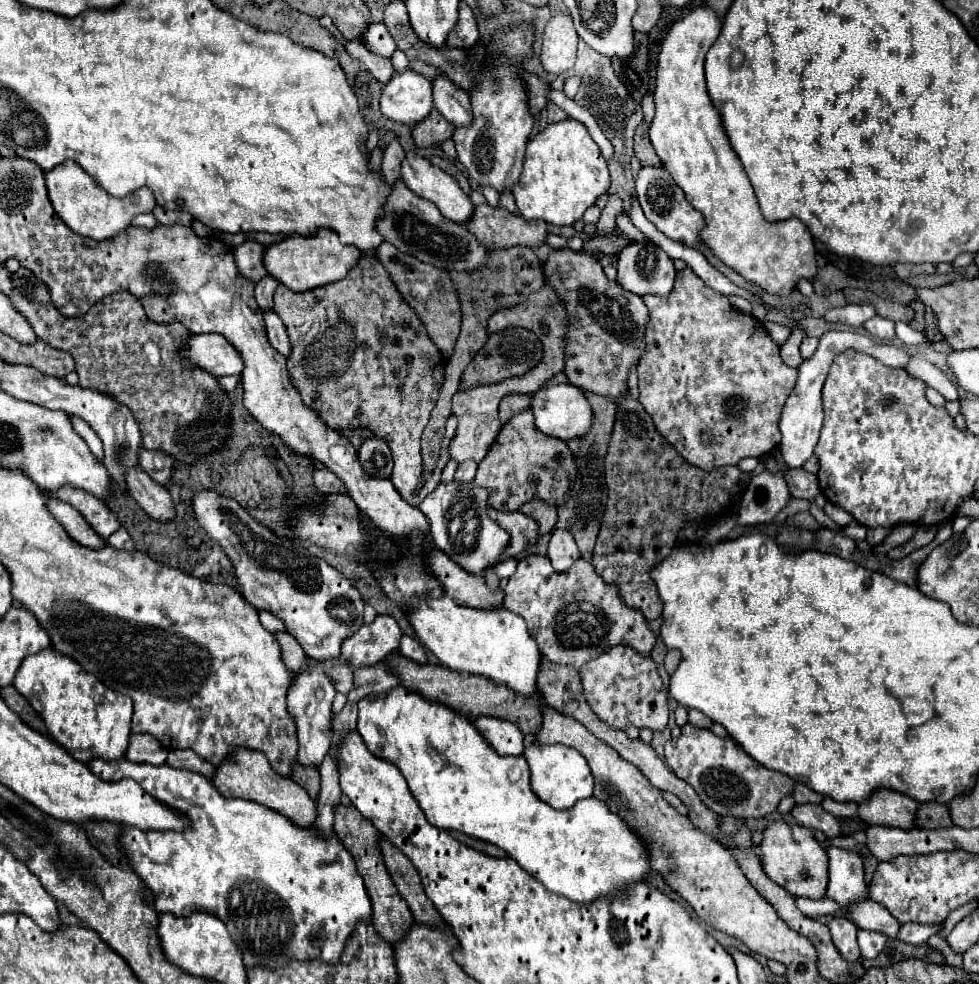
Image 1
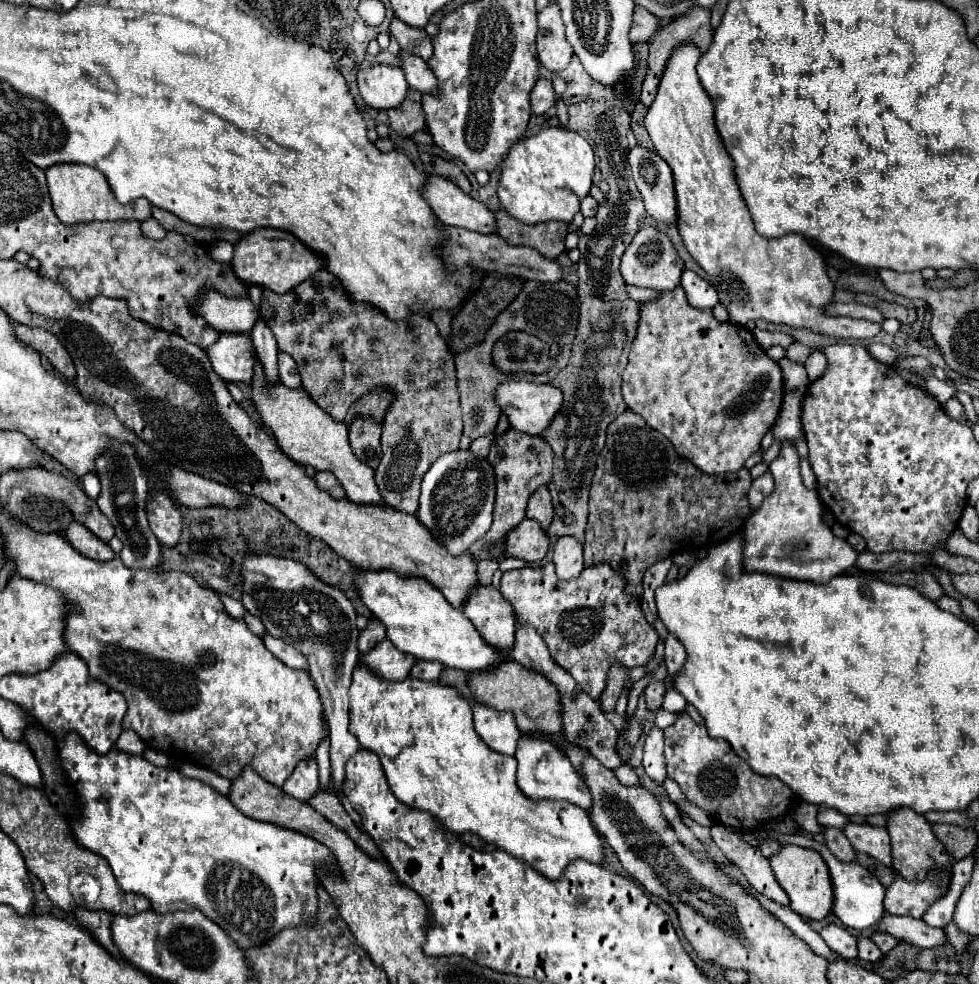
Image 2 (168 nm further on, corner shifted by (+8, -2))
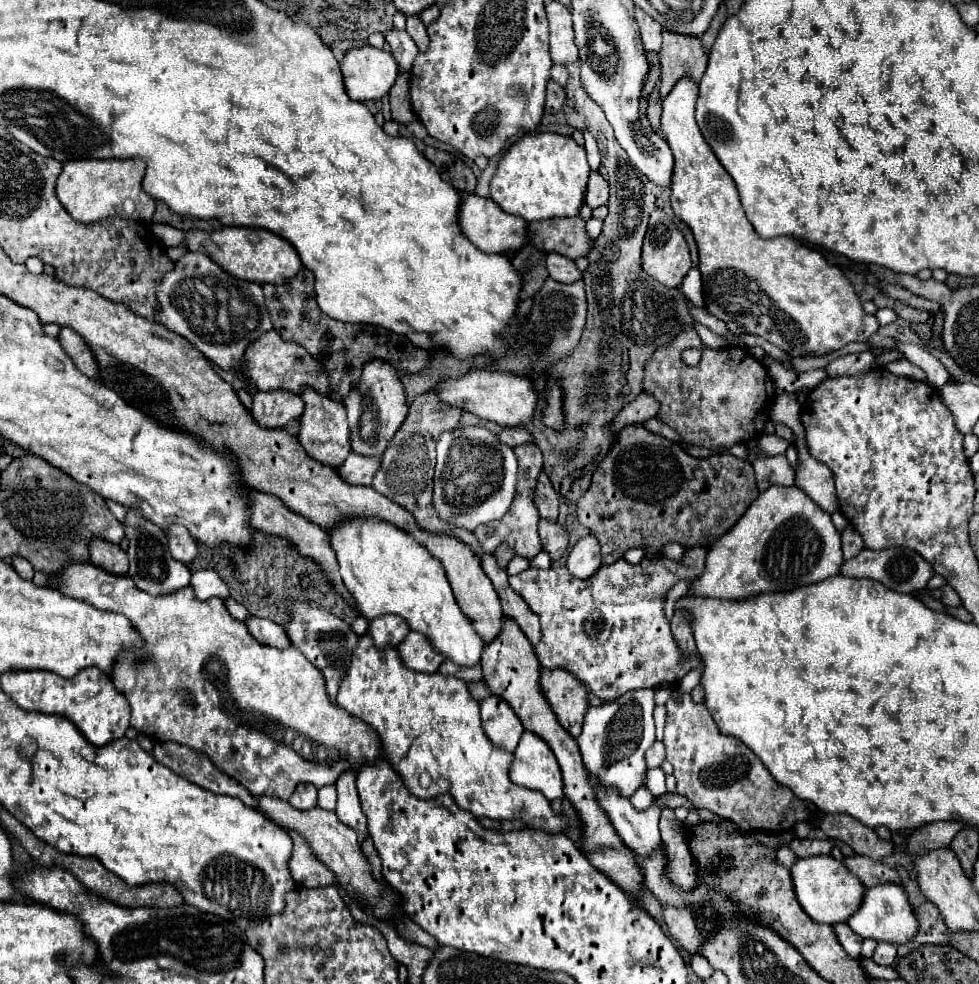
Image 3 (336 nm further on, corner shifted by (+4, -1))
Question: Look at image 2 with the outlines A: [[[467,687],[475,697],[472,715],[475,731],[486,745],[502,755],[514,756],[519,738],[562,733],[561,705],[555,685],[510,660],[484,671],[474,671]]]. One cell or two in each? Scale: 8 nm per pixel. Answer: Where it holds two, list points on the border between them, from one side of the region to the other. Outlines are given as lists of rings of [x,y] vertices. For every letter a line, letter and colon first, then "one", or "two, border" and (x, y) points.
A: two, border (476, 702), (481, 702), (500, 712), (509, 712), (514, 719), (516, 727), (523, 736)

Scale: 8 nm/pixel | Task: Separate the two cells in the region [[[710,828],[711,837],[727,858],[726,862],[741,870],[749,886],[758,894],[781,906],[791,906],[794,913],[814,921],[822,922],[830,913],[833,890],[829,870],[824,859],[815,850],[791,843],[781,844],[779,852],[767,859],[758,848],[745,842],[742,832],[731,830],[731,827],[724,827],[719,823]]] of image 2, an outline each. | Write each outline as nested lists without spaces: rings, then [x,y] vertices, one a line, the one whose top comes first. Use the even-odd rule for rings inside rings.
[[[719,823],[713,824],[710,828],[711,837],[727,858],[726,862],[741,870],[754,891],[767,900],[790,907],[790,900],[775,879],[768,859],[758,848],[745,842],[742,832],[731,830],[731,827],[724,827]]]
[[[787,843],[781,844],[778,853],[771,855],[768,863],[782,891],[790,900],[791,910],[799,916],[814,921],[823,921],[830,913],[833,904],[833,890],[828,867],[815,850]]]

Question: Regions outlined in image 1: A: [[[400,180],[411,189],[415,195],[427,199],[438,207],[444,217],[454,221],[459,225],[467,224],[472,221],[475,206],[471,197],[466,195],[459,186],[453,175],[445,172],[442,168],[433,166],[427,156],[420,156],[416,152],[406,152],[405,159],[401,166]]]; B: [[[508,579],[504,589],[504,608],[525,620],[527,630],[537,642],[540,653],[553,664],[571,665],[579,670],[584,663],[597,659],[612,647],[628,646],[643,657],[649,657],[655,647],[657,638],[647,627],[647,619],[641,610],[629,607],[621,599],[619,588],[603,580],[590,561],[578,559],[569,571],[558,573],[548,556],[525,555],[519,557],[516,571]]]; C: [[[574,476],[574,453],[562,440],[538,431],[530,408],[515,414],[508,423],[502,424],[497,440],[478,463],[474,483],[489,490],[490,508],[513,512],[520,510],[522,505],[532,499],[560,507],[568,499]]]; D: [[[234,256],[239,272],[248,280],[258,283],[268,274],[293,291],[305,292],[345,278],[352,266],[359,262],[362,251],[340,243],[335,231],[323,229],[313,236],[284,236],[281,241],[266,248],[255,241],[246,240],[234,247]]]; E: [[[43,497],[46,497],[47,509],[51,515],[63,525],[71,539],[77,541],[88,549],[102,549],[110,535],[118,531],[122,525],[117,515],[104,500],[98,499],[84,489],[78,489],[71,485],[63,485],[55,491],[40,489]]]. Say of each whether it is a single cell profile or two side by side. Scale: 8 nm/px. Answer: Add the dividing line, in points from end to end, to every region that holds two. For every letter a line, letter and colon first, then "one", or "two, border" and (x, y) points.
A: one
B: one
C: one
D: two, border (265, 248), (262, 252), (262, 265), (267, 273)
E: two, border (46, 500), (55, 498), (67, 502), (100, 536), (106, 539)

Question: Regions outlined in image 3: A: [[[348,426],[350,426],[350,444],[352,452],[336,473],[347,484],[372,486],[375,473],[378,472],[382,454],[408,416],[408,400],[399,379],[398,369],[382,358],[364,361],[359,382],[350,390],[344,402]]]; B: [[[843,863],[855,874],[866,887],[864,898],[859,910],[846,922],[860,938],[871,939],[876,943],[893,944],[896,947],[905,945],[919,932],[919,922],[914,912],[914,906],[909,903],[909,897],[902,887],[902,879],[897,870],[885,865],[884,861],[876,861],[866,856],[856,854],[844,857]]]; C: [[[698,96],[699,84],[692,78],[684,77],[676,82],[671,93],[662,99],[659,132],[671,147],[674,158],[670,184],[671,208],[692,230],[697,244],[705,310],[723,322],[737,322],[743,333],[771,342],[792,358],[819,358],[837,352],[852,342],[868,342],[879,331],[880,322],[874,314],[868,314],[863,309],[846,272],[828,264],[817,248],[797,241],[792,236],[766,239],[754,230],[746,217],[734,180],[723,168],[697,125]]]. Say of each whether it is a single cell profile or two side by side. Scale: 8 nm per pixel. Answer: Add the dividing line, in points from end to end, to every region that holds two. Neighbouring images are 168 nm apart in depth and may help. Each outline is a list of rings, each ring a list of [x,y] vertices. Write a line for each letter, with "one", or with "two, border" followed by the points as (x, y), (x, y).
A: two, border (352, 452), (355, 451), (362, 456), (381, 457)
B: two, border (866, 887), (888, 881), (896, 883), (901, 887)
C: one

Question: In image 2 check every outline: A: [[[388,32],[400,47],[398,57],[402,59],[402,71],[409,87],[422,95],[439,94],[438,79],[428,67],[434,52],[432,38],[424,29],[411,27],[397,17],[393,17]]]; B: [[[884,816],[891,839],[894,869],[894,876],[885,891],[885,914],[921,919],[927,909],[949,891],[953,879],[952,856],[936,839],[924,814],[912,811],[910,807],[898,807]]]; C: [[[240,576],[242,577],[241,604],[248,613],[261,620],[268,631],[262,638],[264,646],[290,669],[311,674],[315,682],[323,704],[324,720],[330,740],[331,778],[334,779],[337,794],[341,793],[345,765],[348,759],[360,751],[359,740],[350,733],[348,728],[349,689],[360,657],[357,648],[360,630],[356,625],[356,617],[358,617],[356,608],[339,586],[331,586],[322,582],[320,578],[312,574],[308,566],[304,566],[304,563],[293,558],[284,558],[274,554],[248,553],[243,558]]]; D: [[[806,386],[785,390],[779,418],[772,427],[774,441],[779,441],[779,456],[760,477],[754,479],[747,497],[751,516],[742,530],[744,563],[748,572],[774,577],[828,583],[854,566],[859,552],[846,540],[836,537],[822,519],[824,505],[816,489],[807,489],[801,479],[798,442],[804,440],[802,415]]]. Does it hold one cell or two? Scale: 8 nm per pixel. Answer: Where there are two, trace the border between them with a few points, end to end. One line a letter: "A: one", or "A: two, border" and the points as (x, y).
A: two, border (400, 51), (404, 50), (411, 54), (416, 54), (427, 62)
B: two, border (950, 868), (932, 867), (921, 879), (908, 879), (898, 870), (894, 870)
C: two, border (268, 631), (270, 634), (294, 646), (305, 657), (309, 673)
D: two, border (768, 470), (773, 477), (774, 488), (758, 508), (752, 512)

